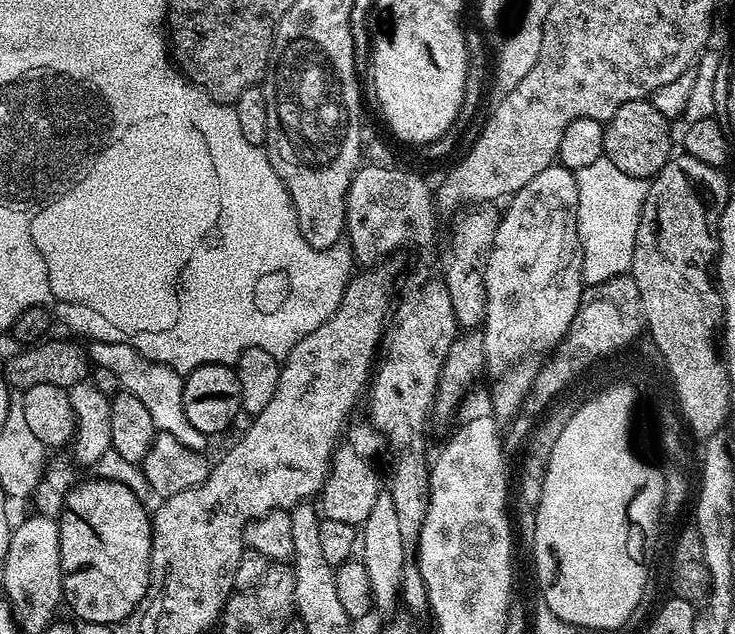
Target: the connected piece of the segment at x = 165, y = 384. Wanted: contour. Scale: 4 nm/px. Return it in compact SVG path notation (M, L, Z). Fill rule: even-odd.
M94 340L87 345L86 351L91 363L95 366L107 366L117 376L123 391L134 394L150 418L154 418L154 426L157 432L171 434L178 438L184 448L195 452L204 452L207 449L209 437L198 431L186 418L186 406L184 405L184 376L176 372L170 366L160 364L157 360L146 358L138 350L126 346L122 342L106 342L105 340Z

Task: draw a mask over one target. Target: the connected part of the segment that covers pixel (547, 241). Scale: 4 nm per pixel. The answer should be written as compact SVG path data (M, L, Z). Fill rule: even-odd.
M553 162L507 201L508 209L505 207L500 217L486 262L486 314L482 325L486 368L496 375L491 411L497 417L517 415L533 378L531 371L504 372L504 368L557 345L567 334L585 295L582 242L576 225L578 192L576 172Z

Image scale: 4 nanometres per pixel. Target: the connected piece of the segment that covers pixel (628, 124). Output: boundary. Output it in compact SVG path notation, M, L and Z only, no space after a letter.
M651 99L635 100L626 102L614 110L614 114L604 124L604 156L623 174L632 175L636 179L647 181L649 178L657 176L666 166L666 162L672 159L674 149L672 149L672 128L673 125L652 105Z

